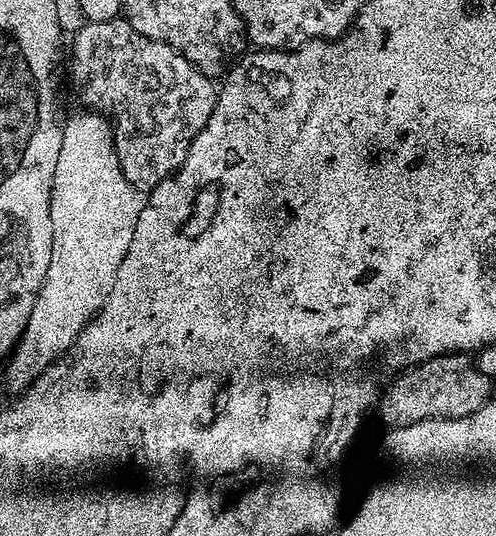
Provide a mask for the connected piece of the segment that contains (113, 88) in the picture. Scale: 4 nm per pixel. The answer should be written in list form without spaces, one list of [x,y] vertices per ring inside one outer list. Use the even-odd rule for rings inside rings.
[[[124,19],[109,22],[86,21],[80,30],[72,34],[71,40],[73,40],[73,54],[69,57],[69,77],[73,80],[74,87],[77,88],[78,99],[85,104],[82,106],[86,110],[102,114],[107,118],[113,131],[115,155],[126,179],[142,191],[154,189],[160,181],[177,172],[177,168],[183,163],[183,159],[187,159],[187,151],[191,147],[195,135],[199,135],[199,131],[203,131],[207,119],[211,119],[211,111],[215,111],[218,91],[214,78],[203,75],[190,61],[183,59],[183,55],[179,55],[179,51],[167,47],[167,43],[147,39],[147,35],[139,35],[139,31],[135,31],[135,27],[131,27],[128,21]]]

